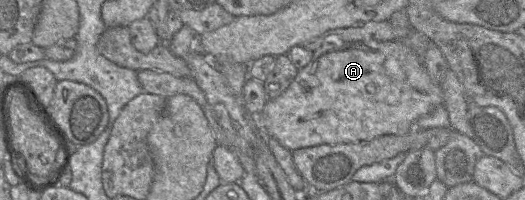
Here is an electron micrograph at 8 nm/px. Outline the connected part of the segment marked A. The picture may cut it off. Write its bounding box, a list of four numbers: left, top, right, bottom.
[258,36,444,152]

